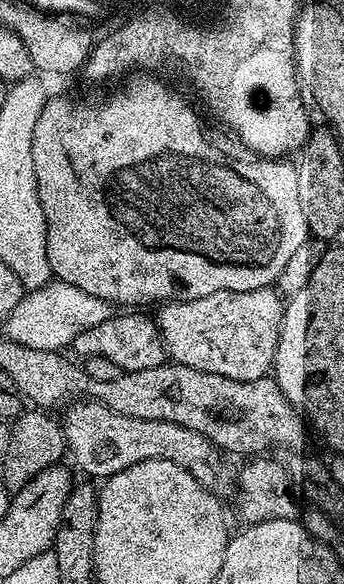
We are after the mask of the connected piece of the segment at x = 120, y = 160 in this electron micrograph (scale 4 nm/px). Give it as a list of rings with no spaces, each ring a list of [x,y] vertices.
[[[154,74],[131,75],[118,86],[123,88],[116,89],[107,100],[73,100],[70,96],[51,95],[44,110],[40,110],[40,118],[36,118],[36,126],[32,130],[32,166],[36,170],[40,206],[44,206],[51,273],[72,286],[80,286],[80,290],[87,294],[104,298],[112,306],[157,305],[172,300],[208,298],[208,294],[216,294],[220,290],[243,292],[271,287],[287,265],[288,258],[308,238],[304,209],[300,207],[300,186],[296,182],[297,167],[286,158],[254,158],[251,164],[246,160],[229,160],[220,149],[210,145],[198,117],[199,109],[194,109],[176,89],[169,88],[158,78]]]

